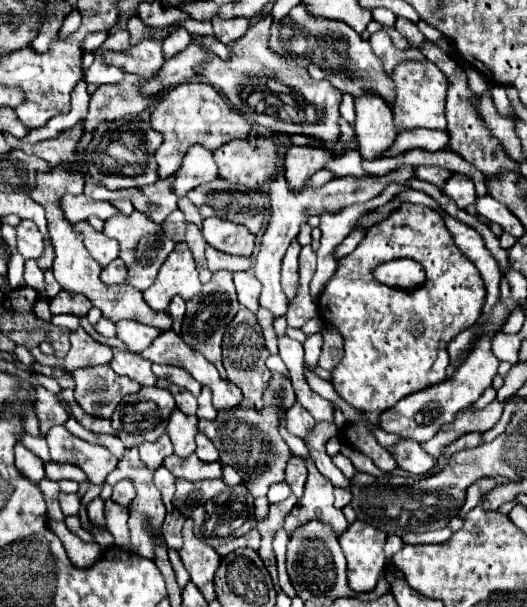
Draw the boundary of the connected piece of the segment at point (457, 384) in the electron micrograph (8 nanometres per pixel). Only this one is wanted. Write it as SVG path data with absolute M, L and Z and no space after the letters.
M495 332L483 334L475 342L471 354L463 360L463 364L455 370L455 374L451 378L447 378L445 382L435 384L435 386L431 386L427 390L415 392L415 394L403 398L393 408L385 410L383 412L383 420L381 420L383 430L389 432L389 434L397 434L401 438L411 438L411 440L417 440L417 442L427 442L429 438L433 438L441 430L443 424L453 422L453 418L461 410L465 410L467 406L477 402L477 398L491 386L491 380L497 374L497 366L499 366L499 360L491 352L493 336L495 336Z

